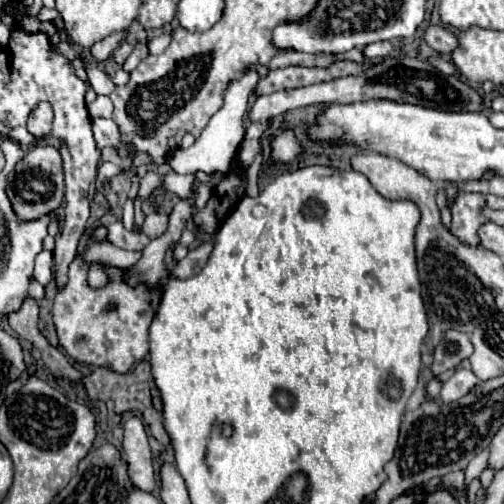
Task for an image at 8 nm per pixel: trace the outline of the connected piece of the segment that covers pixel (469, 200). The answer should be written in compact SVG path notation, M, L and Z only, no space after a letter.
M459 192L453 202L449 200L449 204L451 204L451 216L453 216L451 234L457 236L467 246L477 246L479 244L477 230L485 222L489 222L489 218L483 216L483 208L487 204L485 196Z

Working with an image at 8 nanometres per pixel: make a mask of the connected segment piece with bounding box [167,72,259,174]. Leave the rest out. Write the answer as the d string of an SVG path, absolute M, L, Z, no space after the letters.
M251 72L251 74L243 74L241 80L235 80L235 82L229 84L221 110L217 114L213 114L213 118L209 120L209 124L205 126L205 130L201 132L197 142L191 148L185 148L185 150L177 148L177 150L173 150L171 156L167 156L167 164L177 174L195 174L195 172L205 172L205 174L223 172L223 174L227 174L229 172L233 154L237 152L237 146L241 144L241 138L245 136L243 116L247 112L249 98L251 98L253 88L255 88L257 82L259 82L259 74Z

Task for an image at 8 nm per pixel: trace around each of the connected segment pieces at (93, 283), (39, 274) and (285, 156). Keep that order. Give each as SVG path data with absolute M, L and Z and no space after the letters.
M93 264L87 274L87 284L91 288L103 288L103 286L107 286L107 282L109 282L107 268L103 264Z
M47 250L35 258L35 280L43 284L49 284L53 280L53 256Z
M287 130L287 132L283 132L279 138L275 138L275 142L273 142L273 152L271 152L273 160L291 162L297 154L301 154L301 146L299 146L299 142L295 140L295 136L293 136L291 130Z

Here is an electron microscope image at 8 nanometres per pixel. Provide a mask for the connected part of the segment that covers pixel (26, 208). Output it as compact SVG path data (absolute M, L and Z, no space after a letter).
M35 146L33 152L29 152L7 178L7 196L21 222L29 222L45 214L53 214L63 202L63 192L65 192L65 184L63 184L61 154L53 146Z

